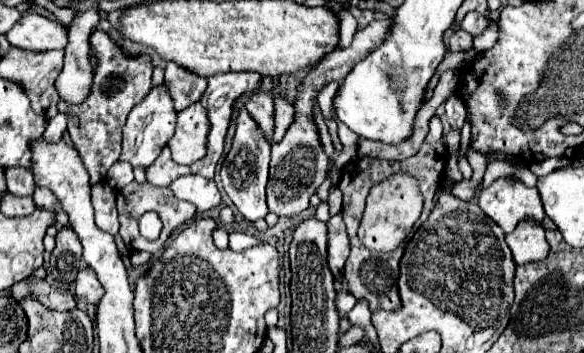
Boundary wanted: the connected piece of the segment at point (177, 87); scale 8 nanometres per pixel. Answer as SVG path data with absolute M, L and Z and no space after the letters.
M169 62L165 68L165 86L169 90L175 110L181 112L187 106L191 106L193 102L199 102L201 94L207 88L207 78L195 76L195 74L187 72L185 68Z

